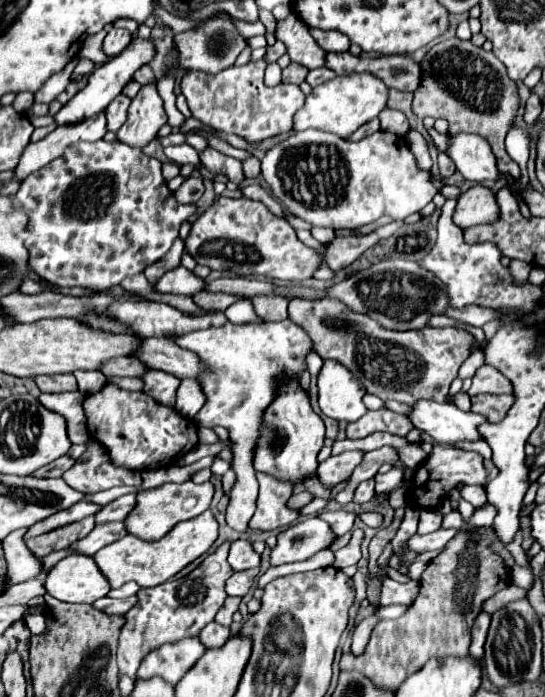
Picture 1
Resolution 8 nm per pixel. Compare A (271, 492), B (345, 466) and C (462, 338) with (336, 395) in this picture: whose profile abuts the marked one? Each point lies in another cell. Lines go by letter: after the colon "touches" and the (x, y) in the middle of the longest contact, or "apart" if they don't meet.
A: apart
B: apart
C: touches (350, 372)

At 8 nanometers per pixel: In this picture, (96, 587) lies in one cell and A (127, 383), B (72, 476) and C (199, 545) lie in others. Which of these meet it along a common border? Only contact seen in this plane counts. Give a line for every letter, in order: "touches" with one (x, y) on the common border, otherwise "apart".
A: apart
B: apart
C: touches (101, 572)

